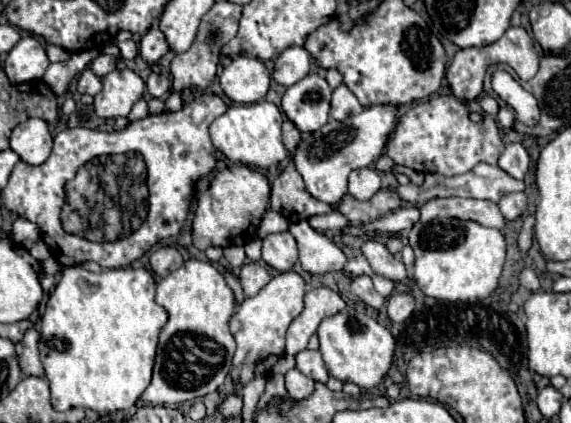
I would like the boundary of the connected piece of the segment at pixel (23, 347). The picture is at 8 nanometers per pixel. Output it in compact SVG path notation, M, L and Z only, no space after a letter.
M28 329L24 339L16 343L16 353L20 359L20 369L24 375L32 377L44 377L44 365L40 361L40 333L36 329Z

